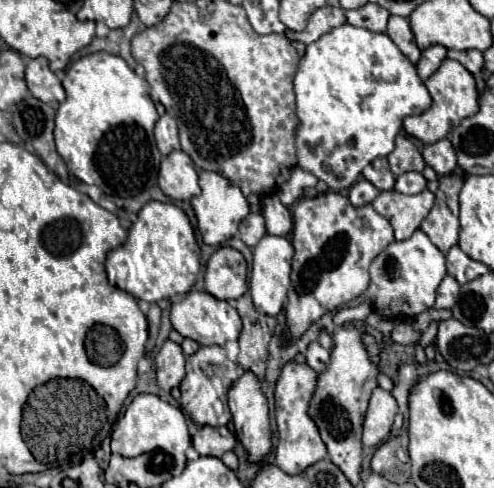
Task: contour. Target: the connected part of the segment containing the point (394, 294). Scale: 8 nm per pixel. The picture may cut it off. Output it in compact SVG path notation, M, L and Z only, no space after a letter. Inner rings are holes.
M420 229L410 239L390 243L370 265L370 287L364 297L370 299L374 313L390 319L412 323L420 313L434 307L440 281L446 275L444 253Z

